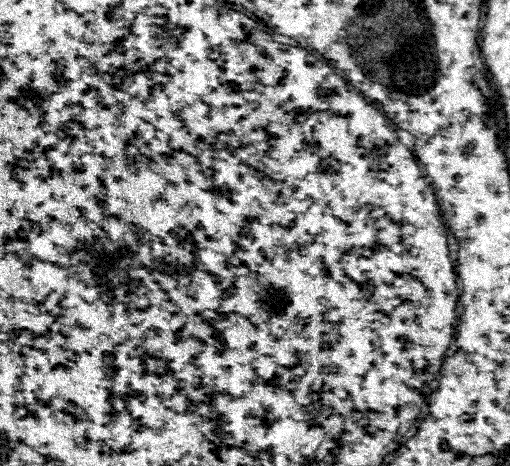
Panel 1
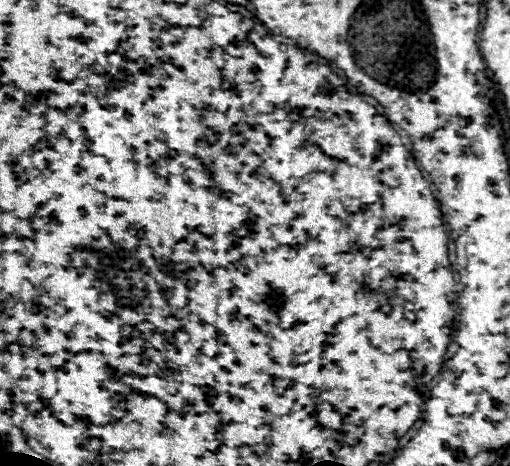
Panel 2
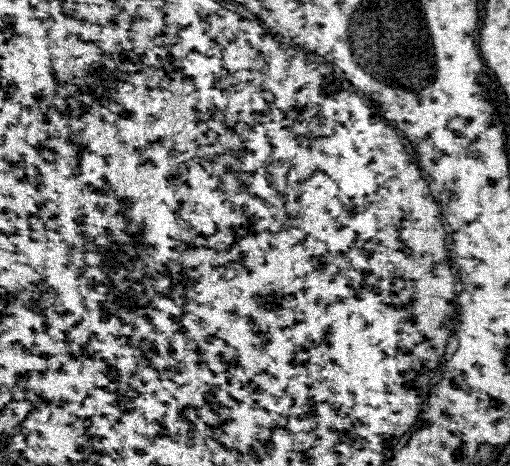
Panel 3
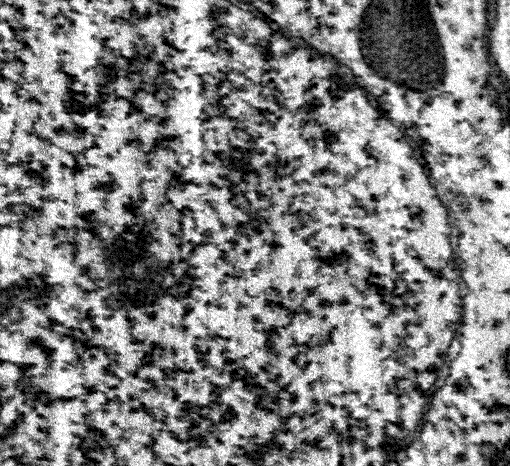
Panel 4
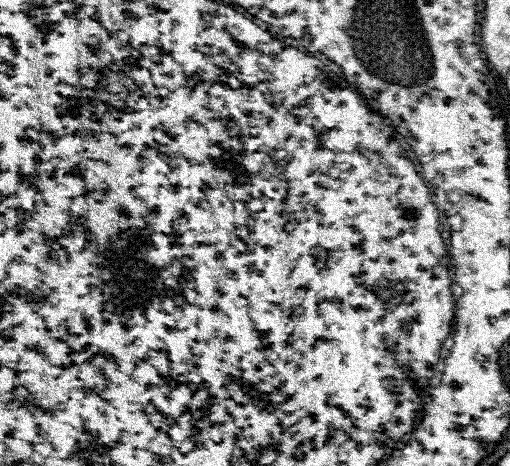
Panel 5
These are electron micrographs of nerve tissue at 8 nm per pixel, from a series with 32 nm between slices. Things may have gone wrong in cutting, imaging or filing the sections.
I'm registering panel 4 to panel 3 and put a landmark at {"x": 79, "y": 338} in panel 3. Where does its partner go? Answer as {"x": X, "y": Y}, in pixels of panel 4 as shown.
{"x": 84, "y": 334}

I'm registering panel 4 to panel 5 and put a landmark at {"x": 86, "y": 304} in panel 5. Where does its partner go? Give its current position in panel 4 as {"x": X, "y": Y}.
{"x": 91, "y": 300}

